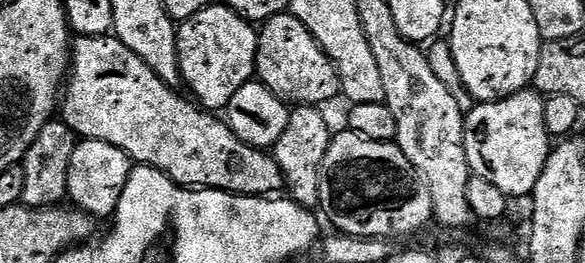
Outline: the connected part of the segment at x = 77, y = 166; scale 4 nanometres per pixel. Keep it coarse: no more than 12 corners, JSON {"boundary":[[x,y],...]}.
{"boundary":[[81,139],[68,202],[108,220],[134,162],[107,141]]}

